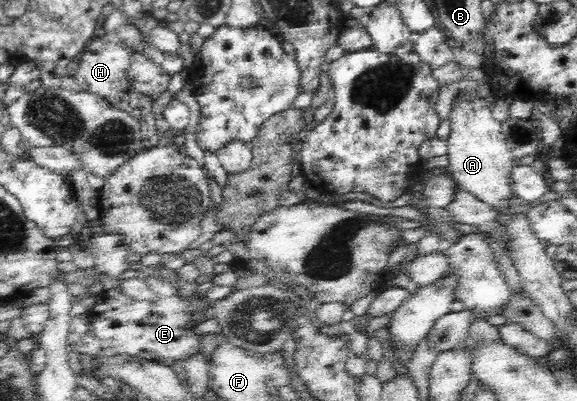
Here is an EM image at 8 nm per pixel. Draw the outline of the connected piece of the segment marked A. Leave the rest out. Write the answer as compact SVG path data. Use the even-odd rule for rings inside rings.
M460 90L452 101L450 134L448 136L448 174L477 199L497 211L507 209L507 199L514 196L511 172L515 158L502 134L502 123L493 118L491 107L475 91Z

